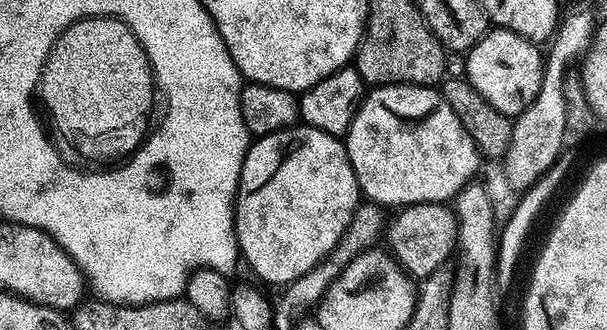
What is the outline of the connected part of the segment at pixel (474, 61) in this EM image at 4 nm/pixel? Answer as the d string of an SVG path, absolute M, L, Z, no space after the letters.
M493 27L466 53L469 84L504 116L515 118L522 115L534 102L542 86L545 57L537 45L524 36L514 34L508 28Z

